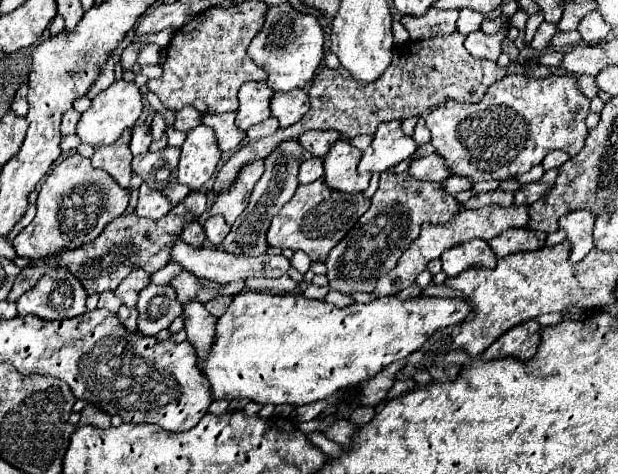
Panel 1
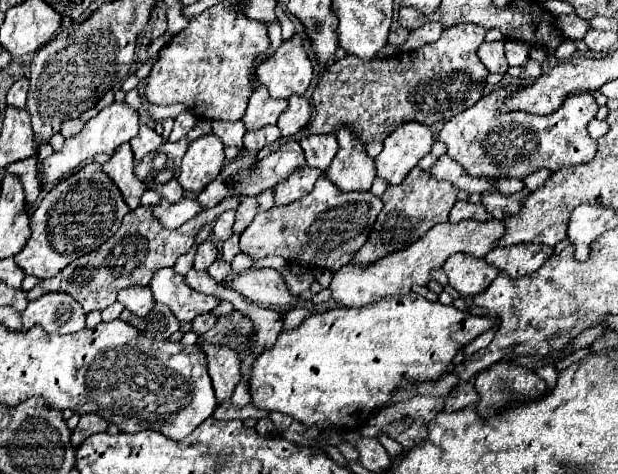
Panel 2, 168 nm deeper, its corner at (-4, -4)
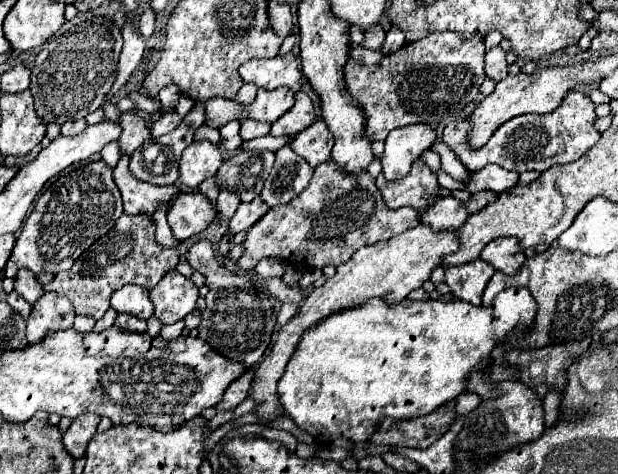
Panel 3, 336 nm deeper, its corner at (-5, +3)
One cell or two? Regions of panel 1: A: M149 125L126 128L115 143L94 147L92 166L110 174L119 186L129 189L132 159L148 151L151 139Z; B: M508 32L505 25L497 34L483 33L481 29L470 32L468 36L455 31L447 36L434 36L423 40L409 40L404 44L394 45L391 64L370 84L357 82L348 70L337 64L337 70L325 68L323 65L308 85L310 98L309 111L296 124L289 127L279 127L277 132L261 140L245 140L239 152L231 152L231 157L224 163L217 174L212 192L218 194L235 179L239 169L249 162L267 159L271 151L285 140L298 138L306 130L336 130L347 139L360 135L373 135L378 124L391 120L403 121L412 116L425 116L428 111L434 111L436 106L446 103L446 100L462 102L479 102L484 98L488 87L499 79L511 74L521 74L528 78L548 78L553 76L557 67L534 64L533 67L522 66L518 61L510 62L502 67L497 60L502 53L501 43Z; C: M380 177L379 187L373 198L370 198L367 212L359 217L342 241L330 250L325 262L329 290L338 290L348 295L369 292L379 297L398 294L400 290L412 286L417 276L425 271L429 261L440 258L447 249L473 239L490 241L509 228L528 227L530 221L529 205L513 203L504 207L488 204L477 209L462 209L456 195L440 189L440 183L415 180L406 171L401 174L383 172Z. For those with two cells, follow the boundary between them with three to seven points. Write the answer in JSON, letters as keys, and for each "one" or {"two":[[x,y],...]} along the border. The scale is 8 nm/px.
{"A":{"two":[[132,128],[129,148],[134,156]]},"B":{"two":[[467,36],[463,44],[472,55],[496,61]]},"C":{"two":[[462,210],[440,225],[425,223],[402,252],[394,267],[376,282],[374,292]]}}

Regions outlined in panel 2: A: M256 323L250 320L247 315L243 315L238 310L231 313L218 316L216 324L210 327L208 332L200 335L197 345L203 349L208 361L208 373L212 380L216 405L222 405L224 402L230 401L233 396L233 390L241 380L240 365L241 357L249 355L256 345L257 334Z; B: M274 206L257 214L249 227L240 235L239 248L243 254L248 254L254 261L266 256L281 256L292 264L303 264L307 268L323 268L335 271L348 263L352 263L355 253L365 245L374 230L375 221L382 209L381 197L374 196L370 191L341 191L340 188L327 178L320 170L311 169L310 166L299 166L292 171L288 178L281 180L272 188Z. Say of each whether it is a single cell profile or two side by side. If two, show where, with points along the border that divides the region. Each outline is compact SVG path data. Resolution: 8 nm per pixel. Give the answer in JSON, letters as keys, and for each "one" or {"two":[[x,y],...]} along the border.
{"A":{"two":[[199,338],[212,344],[230,347],[241,356]]},"B":{"two":[[321,173],[305,195],[287,205],[274,205]]}}

